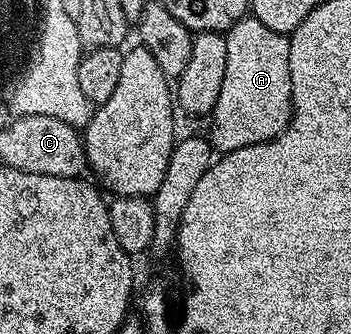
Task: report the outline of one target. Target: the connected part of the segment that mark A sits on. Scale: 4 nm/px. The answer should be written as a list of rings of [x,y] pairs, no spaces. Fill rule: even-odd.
[[[252,16],[239,20],[225,31],[225,36],[228,64],[224,68],[224,85],[209,119],[210,142],[219,155],[278,138],[294,115],[292,76],[288,72],[289,37],[264,28]]]

